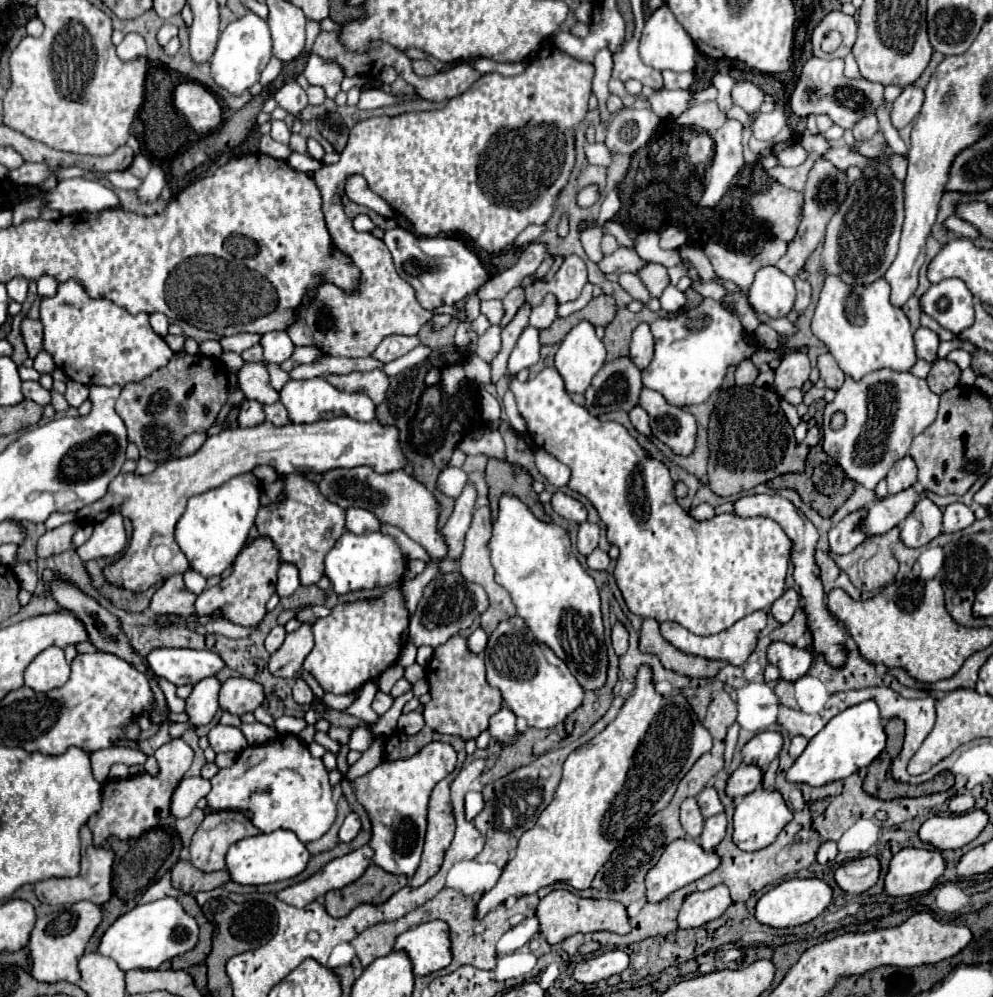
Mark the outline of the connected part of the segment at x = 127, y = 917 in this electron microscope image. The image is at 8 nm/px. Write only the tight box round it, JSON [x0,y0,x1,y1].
[98,897,198,971]

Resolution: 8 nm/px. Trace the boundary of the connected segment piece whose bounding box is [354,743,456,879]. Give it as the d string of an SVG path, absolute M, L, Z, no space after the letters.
M430 743L420 753L406 761L382 763L370 773L354 781L354 791L360 805L370 815L372 839L370 847L374 849L372 861L388 873L414 875L420 863L424 835L426 835L426 811L428 799L438 781L442 781L456 767L456 751L448 743Z

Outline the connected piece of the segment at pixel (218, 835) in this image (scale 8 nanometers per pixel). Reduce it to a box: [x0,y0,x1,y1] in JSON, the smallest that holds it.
[188,811,260,873]

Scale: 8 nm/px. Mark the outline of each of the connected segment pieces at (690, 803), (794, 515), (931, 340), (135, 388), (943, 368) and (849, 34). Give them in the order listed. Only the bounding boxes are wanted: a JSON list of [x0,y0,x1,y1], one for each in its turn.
[[680,797,704,839],[736,495,850,669],[914,327,938,363],[116,353,228,463],[926,359,962,395],[812,11,858,57]]

